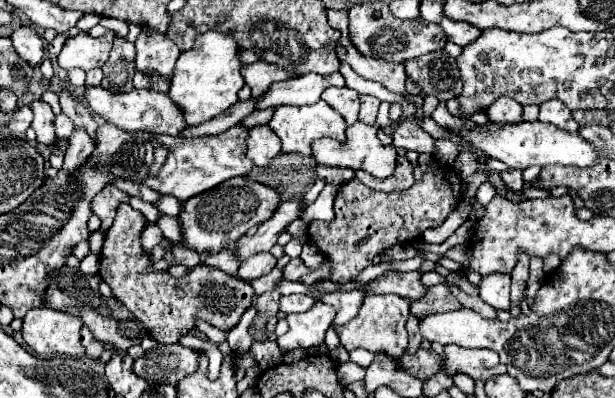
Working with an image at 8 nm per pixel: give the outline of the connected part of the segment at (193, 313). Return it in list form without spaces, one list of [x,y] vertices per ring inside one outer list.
[[[120,204],[112,228],[106,232],[100,278],[112,288],[112,294],[146,326],[150,336],[160,344],[176,344],[182,336],[196,328],[196,320],[204,320],[222,332],[232,330],[242,314],[252,306],[254,288],[208,264],[188,270],[188,276],[174,278],[170,272],[156,272],[148,252],[140,244],[146,220],[130,204]]]

